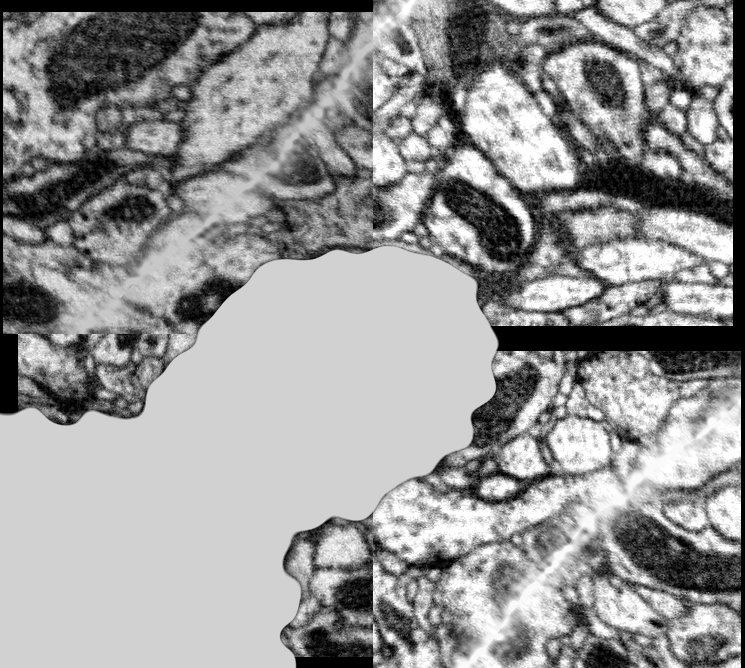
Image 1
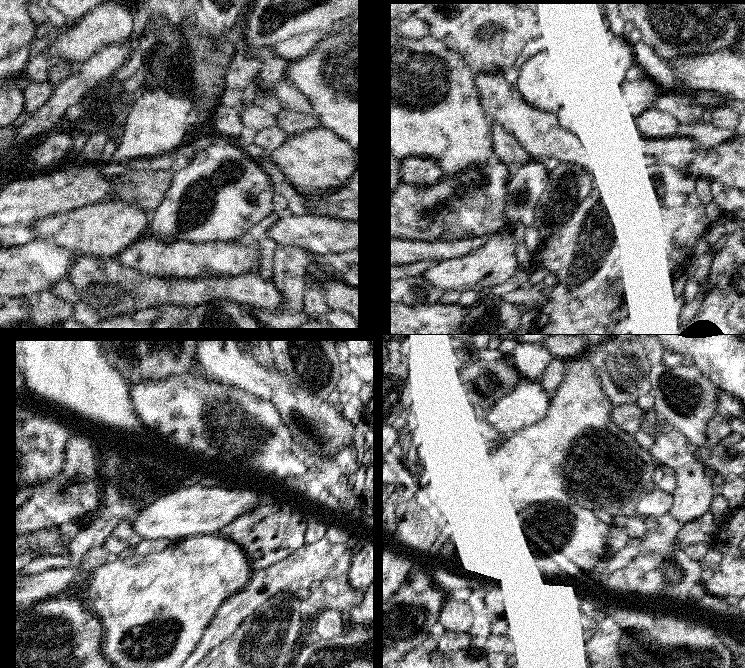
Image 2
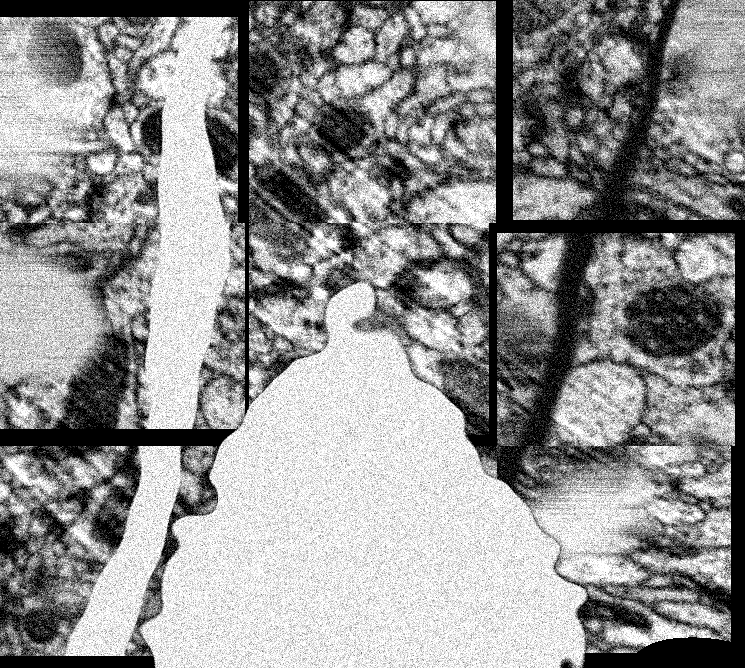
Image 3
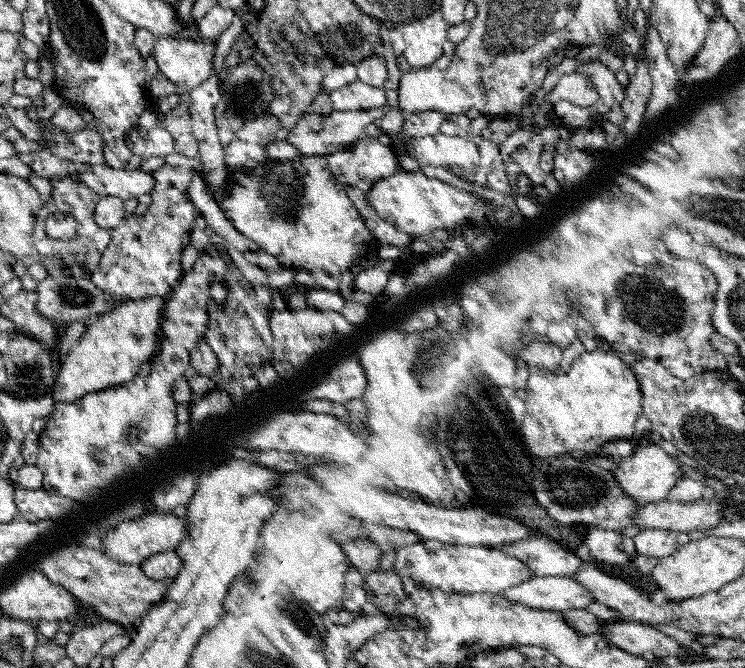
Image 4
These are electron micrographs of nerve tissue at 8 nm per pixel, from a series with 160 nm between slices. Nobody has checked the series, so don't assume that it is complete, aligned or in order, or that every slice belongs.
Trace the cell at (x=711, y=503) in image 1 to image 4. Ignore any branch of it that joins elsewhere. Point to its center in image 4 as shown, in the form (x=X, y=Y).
(x=314, y=571)

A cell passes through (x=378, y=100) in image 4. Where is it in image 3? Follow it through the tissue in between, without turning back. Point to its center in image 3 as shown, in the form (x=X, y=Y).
(x=356, y=80)

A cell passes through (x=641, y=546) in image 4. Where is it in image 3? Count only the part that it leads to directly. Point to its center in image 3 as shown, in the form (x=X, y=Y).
(x=668, y=512)

